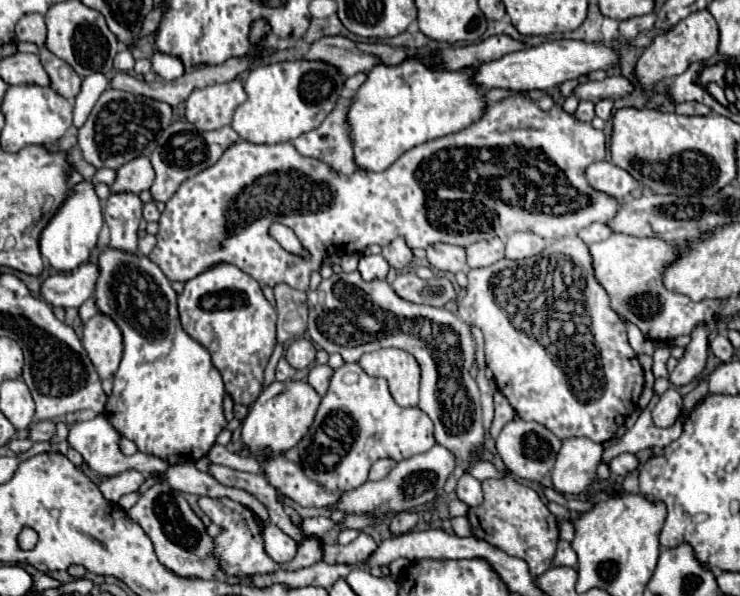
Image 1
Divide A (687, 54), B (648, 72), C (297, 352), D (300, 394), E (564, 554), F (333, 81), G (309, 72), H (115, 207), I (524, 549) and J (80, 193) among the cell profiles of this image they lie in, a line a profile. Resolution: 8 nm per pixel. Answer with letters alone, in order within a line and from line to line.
A B
C
D
E
F G
H
I
J

